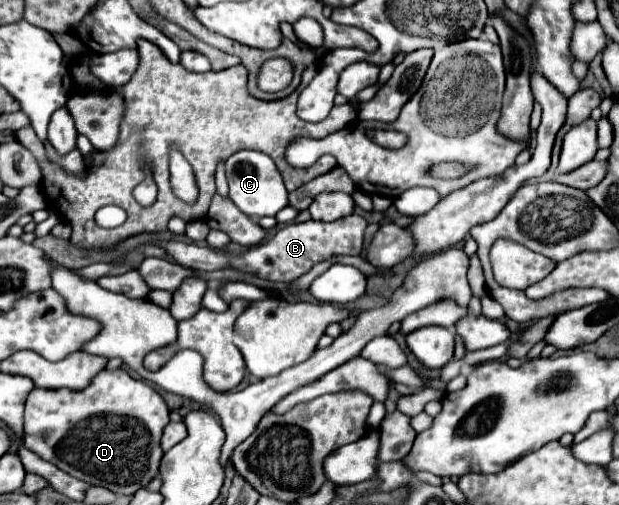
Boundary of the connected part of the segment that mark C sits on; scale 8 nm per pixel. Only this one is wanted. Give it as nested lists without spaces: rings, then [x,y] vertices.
[[[239,150],[227,158],[227,182],[229,182],[229,198],[235,206],[247,216],[275,216],[281,208],[287,206],[287,190],[283,186],[283,178],[275,166],[275,162],[263,152]]]

